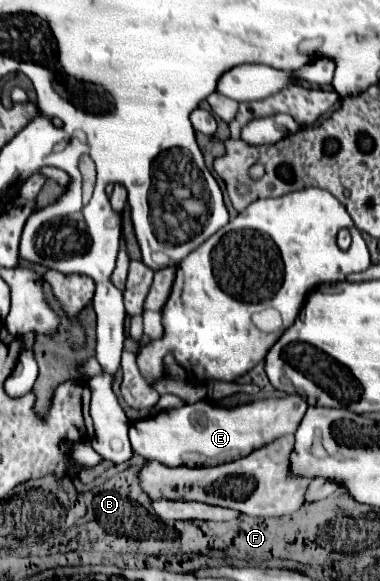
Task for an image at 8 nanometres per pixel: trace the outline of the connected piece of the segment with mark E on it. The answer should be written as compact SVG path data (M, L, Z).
M296 396L284 398L266 398L256 400L236 408L222 408L210 404L208 400L200 400L194 404L186 404L182 408L158 412L150 418L134 420L130 424L130 444L132 450L142 458L158 460L164 466L216 466L224 462L238 460L240 456L248 456L256 448L284 436L294 434L302 416L306 414L308 404Z

